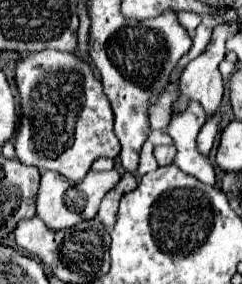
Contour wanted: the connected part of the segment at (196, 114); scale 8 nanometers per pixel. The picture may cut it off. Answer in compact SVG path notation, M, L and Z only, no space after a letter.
M189 101L183 111L171 113L167 135L173 139L173 145L177 147L173 163L181 167L185 173L197 177L201 183L215 185L215 169L209 161L209 155L203 155L197 149L197 135L205 121L207 115L203 107L197 101Z

